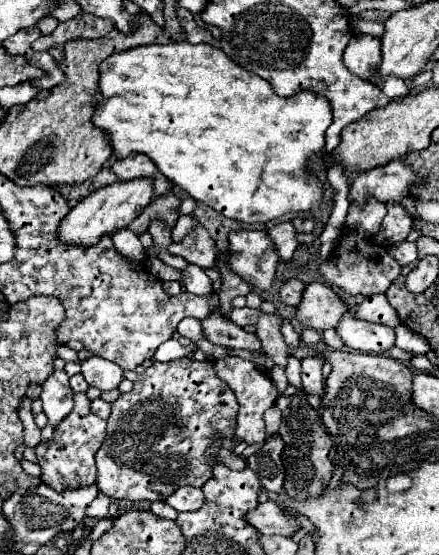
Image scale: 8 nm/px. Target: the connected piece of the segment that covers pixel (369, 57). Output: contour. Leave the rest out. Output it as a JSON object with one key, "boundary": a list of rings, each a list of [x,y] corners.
{"boundary":[[[353,36],[343,52],[343,62],[349,68],[349,72],[375,82],[377,64],[381,64],[381,40],[373,36]]]}

